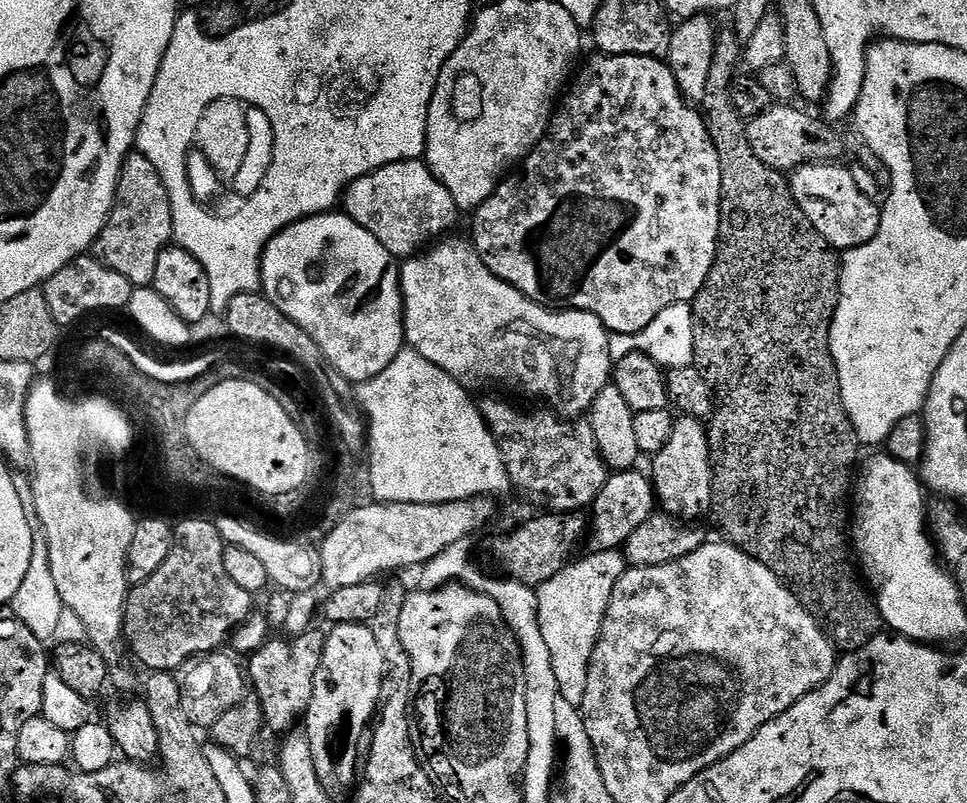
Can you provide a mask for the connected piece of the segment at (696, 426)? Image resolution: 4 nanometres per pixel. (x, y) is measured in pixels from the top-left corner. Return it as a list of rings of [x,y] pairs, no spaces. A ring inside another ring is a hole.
[[[681,415],[672,425],[670,442],[651,461],[650,479],[656,489],[659,507],[667,515],[681,522],[696,522],[700,515],[707,513],[712,507],[712,455],[708,449],[708,429],[701,421],[692,416]]]

